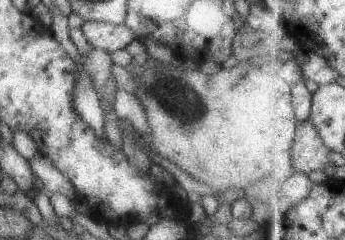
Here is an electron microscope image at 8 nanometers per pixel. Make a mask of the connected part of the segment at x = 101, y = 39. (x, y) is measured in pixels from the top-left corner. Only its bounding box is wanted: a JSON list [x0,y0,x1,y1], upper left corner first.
[81,21,136,52]

